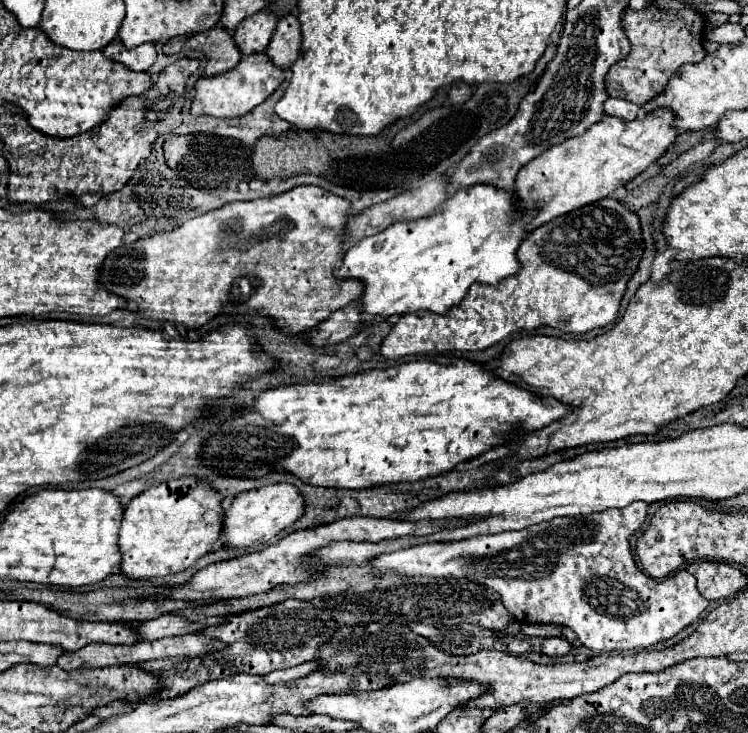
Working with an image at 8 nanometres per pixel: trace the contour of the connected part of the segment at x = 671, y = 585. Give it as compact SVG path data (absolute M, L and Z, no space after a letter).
M633 502L627 508L609 508L597 514L553 518L517 532L477 534L453 542L427 542L391 554L381 554L371 562L371 566L377 572L395 570L407 576L453 576L479 582L501 594L503 604L517 622L569 626L577 634L579 642L597 654L617 654L649 648L657 642L673 638L685 626L697 622L709 600L697 592L695 578L687 570L675 570L673 574L657 580L639 568L635 552L631 550L631 538L643 528L647 520L647 508L647 502Z

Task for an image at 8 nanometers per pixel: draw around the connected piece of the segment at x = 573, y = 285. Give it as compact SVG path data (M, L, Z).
M613 198L597 200L533 230L519 246L521 270L515 276L501 280L497 286L473 284L467 296L461 300L461 304L453 306L447 312L447 316L437 316L433 312L401 316L387 334L387 338L383 340L381 354L387 360L399 360L407 354L431 354L451 350L479 352L515 332L535 330L539 326L549 326L567 334L587 334L595 328L603 328L619 316L619 304L625 286L633 276L633 272L637 270L641 256L643 256L643 240L639 218L635 216L635 212L631 212L627 206L623 206L619 200Z

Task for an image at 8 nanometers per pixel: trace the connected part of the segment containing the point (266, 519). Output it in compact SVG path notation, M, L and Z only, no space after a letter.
M269 484L259 490L243 492L233 498L225 510L225 522L221 530L221 542L225 548L237 550L237 548L247 548L257 542L269 542L273 540L281 530L291 526L305 510L303 496L293 488L291 484Z

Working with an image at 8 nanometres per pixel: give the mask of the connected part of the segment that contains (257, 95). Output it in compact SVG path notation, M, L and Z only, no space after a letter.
M253 54L253 56L243 56L241 62L233 68L227 70L225 74L217 76L203 76L195 82L195 100L191 102L191 114L193 116L215 116L215 118L239 118L247 112L251 112L255 106L259 106L265 98L269 98L279 84L285 80L283 70L277 68L265 54Z

